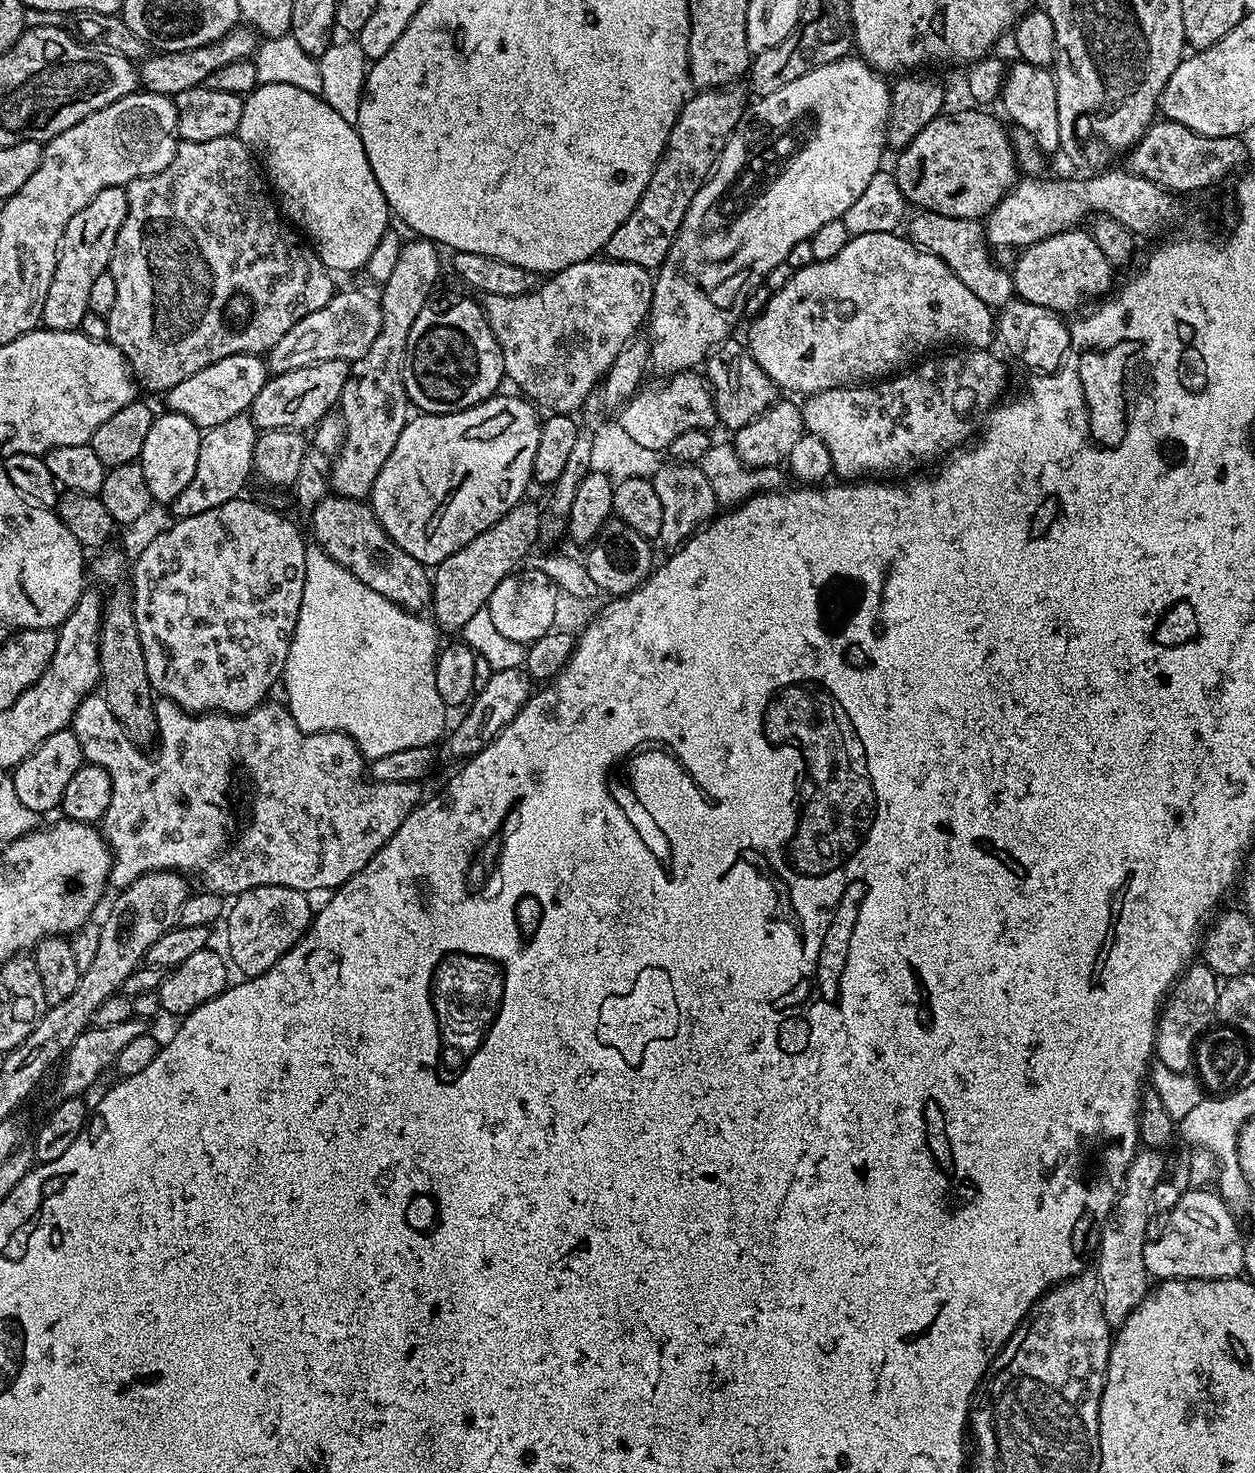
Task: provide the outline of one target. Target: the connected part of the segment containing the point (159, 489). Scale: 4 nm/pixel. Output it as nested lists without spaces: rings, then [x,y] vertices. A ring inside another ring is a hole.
[[[165,411],[163,415],[153,419],[138,462],[142,466],[142,474],[146,474],[146,486],[150,486],[153,501],[157,505],[168,506],[178,498],[178,494],[182,494],[182,490],[186,490],[186,486],[190,486],[190,478],[194,478],[202,432],[182,414]]]

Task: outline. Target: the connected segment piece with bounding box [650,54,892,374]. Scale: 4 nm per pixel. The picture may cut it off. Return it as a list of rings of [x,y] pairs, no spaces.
[[[849,54],[842,60],[835,60],[826,66],[811,68],[802,78],[794,78],[794,82],[786,82],[782,90],[774,90],[774,94],[766,94],[759,97],[755,102],[745,107],[738,126],[730,134],[726,146],[722,150],[720,159],[712,169],[708,181],[698,190],[694,202],[690,202],[690,210],[686,210],[686,218],[676,235],[674,246],[666,254],[663,264],[660,265],[654,276],[652,286],[652,311],[650,313],[650,328],[652,324],[651,367],[656,368],[663,374],[675,374],[687,372],[705,363],[706,357],[716,345],[729,339],[733,335],[732,327],[739,322],[740,316],[745,315],[744,307],[748,301],[748,295],[756,288],[761,287],[767,281],[770,270],[774,266],[787,261],[790,250],[798,246],[798,242],[808,240],[822,226],[822,222],[834,222],[841,219],[850,206],[854,205],[858,196],[866,190],[871,178],[876,172],[881,171],[880,159],[886,153],[886,133],[888,131],[888,111],[892,108],[892,89],[889,81],[875,68],[871,68],[864,60]]]

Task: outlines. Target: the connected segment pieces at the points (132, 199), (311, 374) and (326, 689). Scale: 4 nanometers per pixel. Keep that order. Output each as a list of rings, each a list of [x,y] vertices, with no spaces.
[[[239,135],[210,138],[210,142],[190,142],[185,140],[177,143],[176,153],[166,166],[166,170],[155,172],[149,176],[139,176],[126,185],[128,194],[128,217],[118,230],[116,245],[112,251],[110,271],[114,278],[114,286],[118,294],[114,294],[114,306],[106,317],[108,322],[108,340],[124,355],[128,367],[141,389],[149,388],[152,392],[167,393],[168,389],[178,386],[182,378],[190,378],[190,374],[198,374],[198,370],[206,370],[214,362],[222,358],[230,358],[234,354],[267,353],[273,348],[306,314],[314,310],[322,310],[326,302],[334,295],[332,288],[333,273],[325,268],[316,249],[311,243],[302,239],[301,233],[290,226],[282,215],[281,209],[274,203],[273,197],[266,191],[266,180],[248,147],[240,140]]]
[[[318,360],[310,366],[302,366],[281,376],[272,376],[258,390],[250,415],[257,429],[295,428],[308,430],[321,423],[328,411],[340,403],[340,395],[348,381],[350,364],[347,360]]]
[[[309,547],[306,554],[306,582],[302,590],[302,606],[298,614],[296,628],[292,631],[292,641],[290,642],[288,657],[284,663],[282,677],[282,688],[284,684],[284,692],[288,695],[286,707],[288,713],[294,718],[296,725],[306,734],[314,732],[345,732],[356,743],[361,756],[369,761],[382,758],[382,754],[394,754],[394,750],[406,750],[423,744],[435,745],[435,740],[440,735],[442,735],[441,737],[445,735],[444,712],[446,712],[446,705],[444,705],[442,698],[438,694],[434,671],[434,661],[438,655],[438,643],[436,644],[438,629],[431,619],[426,618],[426,620],[423,620],[422,617],[423,615],[410,612],[407,608],[398,607],[394,602],[382,598],[382,594],[370,590],[370,586],[358,582],[358,578],[354,578],[354,574],[350,574],[350,570],[346,570],[338,562],[334,562],[334,558],[327,556],[320,547]]]

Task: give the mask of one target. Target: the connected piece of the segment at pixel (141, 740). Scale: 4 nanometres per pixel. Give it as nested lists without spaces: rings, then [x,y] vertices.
[[[111,548],[99,551],[93,562],[89,563],[89,571],[102,582],[115,586],[109,596],[105,597],[104,619],[100,622],[100,684],[102,685],[102,695],[106,706],[110,706],[110,714],[126,730],[130,739],[138,745],[148,746],[157,739],[156,734],[156,705],[154,703],[154,689],[150,678],[146,674],[146,658],[142,654],[142,646],[138,638],[138,626],[134,618],[132,608],[131,589],[124,583],[119,584],[123,574],[126,574],[126,564],[124,568],[124,558],[120,551],[110,550]]]

